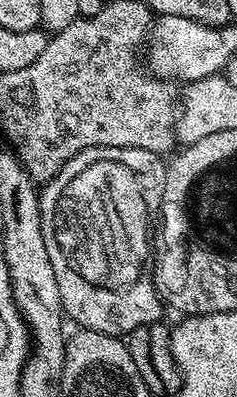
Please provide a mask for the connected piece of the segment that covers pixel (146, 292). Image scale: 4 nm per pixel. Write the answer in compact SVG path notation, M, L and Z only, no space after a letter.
M43 234L45 236L45 248L49 248L49 260L53 264L53 272L57 276L57 288L60 292L75 292L77 296L77 308L79 316L72 316L70 321L76 327L84 330L96 330L102 334L113 334L116 336L126 336L130 334L133 328L138 326L146 326L149 322L160 321L164 317L165 303L159 295L156 294L155 286L152 282L152 275L145 273L141 276L141 281L135 286L121 290L117 288L109 288L103 286L99 282L93 282L89 278L85 278L85 274L79 270L77 262L67 262L61 258L61 252L55 250L55 246L59 244L59 234Z

